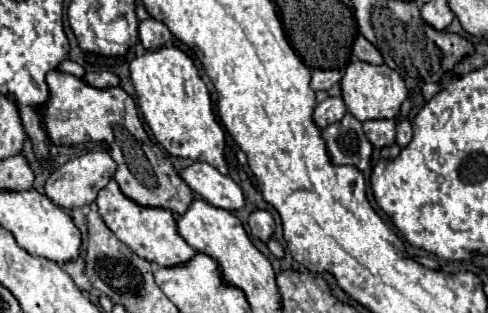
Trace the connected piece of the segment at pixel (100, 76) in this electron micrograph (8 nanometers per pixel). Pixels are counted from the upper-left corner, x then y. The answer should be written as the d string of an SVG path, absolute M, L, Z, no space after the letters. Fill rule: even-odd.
M87 72L83 80L95 88L111 88L119 86L119 78L113 72Z

